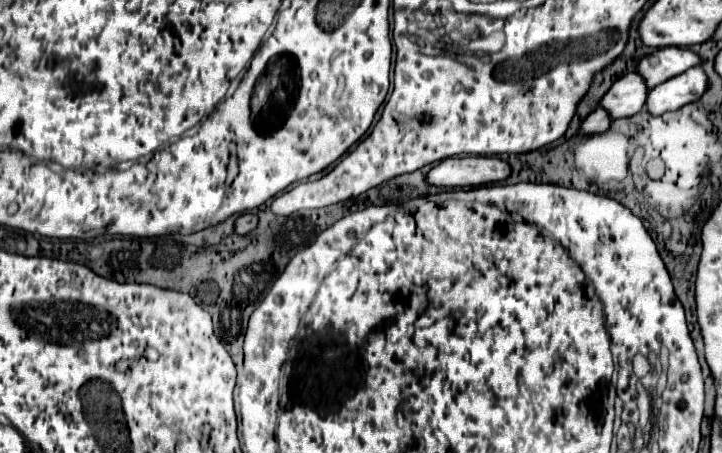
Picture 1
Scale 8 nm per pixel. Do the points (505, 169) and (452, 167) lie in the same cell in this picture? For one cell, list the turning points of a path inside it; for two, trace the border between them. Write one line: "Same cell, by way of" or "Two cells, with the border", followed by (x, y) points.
Same cell, by way of (478, 175)

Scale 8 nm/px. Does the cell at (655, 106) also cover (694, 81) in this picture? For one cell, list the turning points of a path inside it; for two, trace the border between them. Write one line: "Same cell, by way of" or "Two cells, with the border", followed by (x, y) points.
Same cell, by way of (673, 89)

